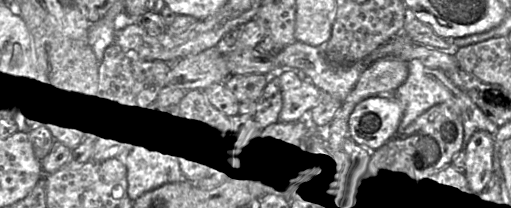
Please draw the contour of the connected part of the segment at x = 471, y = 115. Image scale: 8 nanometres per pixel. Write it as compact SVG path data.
M412 60L408 63L408 77L405 82L391 93L397 99L403 108L403 115L399 124L399 131L405 129L412 121L424 113L429 108L445 103L456 110L462 120L463 142L460 149L464 150L471 136L479 130L487 131L495 136L493 122L489 120L483 112L473 103L471 98L460 88L458 88L445 74L439 69L432 69L424 66L418 60Z

